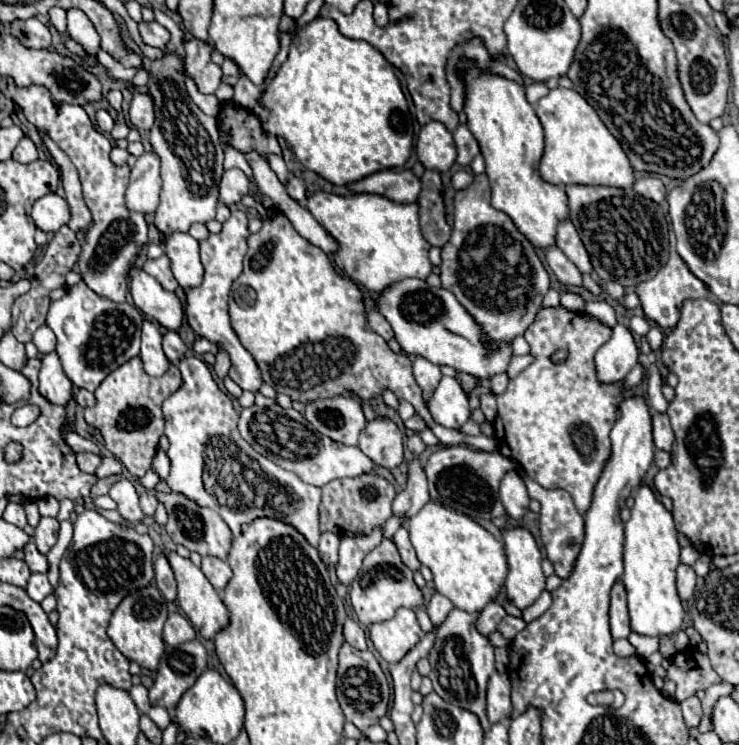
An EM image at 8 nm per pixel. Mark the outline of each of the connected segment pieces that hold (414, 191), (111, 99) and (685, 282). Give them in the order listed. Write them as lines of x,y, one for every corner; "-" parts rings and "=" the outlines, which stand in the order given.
385,169
357,183
351,183
353,193
377,193
397,203
413,203
421,193
421,179
411,169
=
117,89
111,90
108,94
106,99
108,100
109,104
117,111
117,121
123,121
125,123
125,117
122,110
122,100
123,96
121,92
=
673,233
669,237
671,241
671,255
669,255
669,261
659,269
659,273
649,279
649,281
643,281
637,285
635,293
637,297
641,299
641,307
645,311
645,317
655,321
659,327
663,329
673,329
679,321
679,309
681,309
681,303
685,299
699,299
699,297
709,297
709,289
685,267
685,263
681,263
681,257
677,255
675,251
675,239
673,239

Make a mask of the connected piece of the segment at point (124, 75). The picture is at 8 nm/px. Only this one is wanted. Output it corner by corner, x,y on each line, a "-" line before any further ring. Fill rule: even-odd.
101,51
101,53
97,55
97,59
103,63
103,67
105,67
105,71
107,71
107,75
109,75
111,79
123,79
125,82
130,82
131,79
135,77
135,73
137,73
135,67
125,67
125,65
121,65
121,63
115,61
107,51

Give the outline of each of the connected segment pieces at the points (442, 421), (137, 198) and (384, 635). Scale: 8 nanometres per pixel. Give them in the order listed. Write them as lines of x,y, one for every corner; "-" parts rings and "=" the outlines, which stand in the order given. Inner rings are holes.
443,377
439,387
433,393
433,399
429,401
429,411
435,423
461,431
465,421
471,415
467,395
463,393
461,385
453,377
=
149,151
137,157
131,171
131,181
125,193
125,203
131,211
153,213
159,205
161,177
159,177
159,157
=
399,609
393,619
369,627
369,637
387,663
401,661
423,635
413,609

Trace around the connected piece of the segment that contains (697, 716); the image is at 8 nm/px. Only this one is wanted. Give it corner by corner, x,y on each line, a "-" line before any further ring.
689,697
689,699
681,701
681,709
683,709
683,719
685,719
685,725
687,725
689,729
699,727
701,717
703,717
701,701
699,701
697,697

